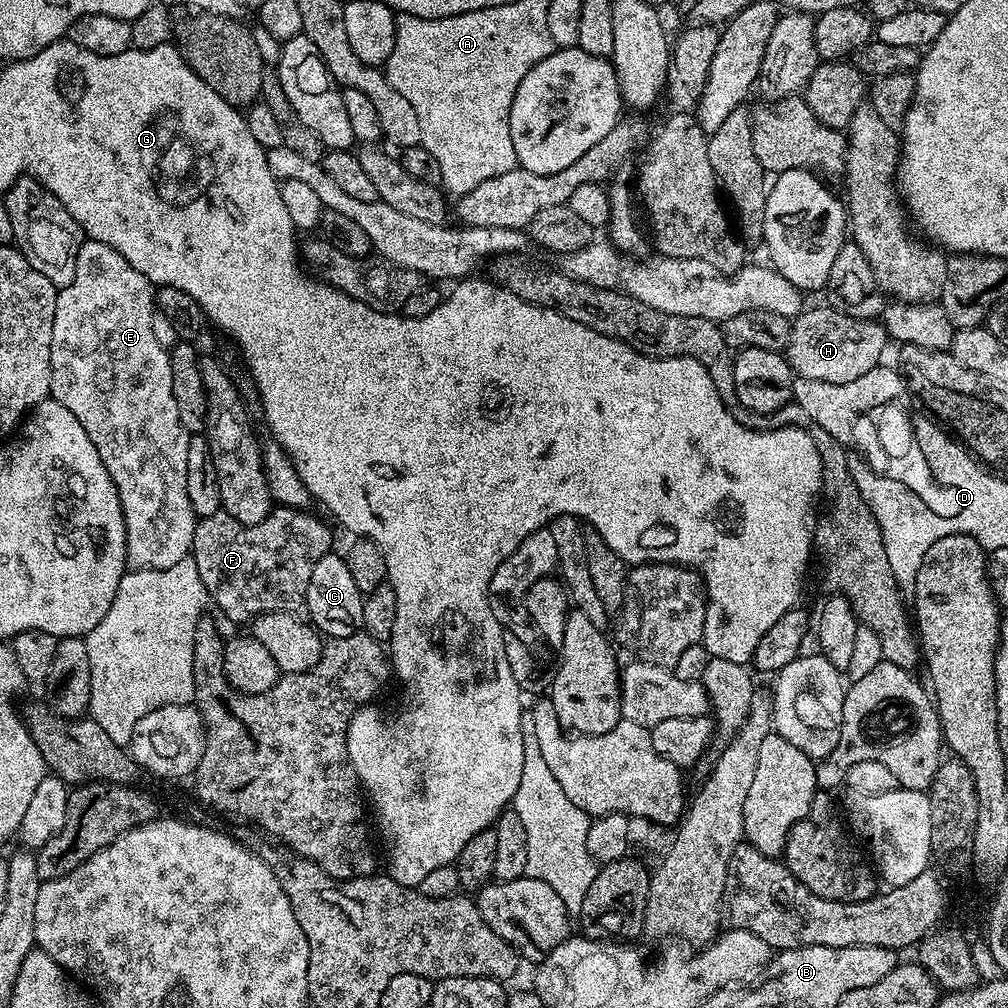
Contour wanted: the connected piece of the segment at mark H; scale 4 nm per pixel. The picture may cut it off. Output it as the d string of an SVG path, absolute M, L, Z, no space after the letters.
M808 306L792 320L786 355L788 365L799 379L841 384L854 382L854 378L862 378L866 370L878 367L887 344L890 344L890 337L883 323L850 318L827 306Z

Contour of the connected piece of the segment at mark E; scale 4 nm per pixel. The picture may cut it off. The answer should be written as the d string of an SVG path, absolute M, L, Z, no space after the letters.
M85 239L78 250L78 266L74 270L74 282L70 286L59 289L56 293L54 306L54 334L50 338L50 396L51 399L62 402L78 422L82 422L82 430L90 434L90 442L94 442L94 450L98 450L98 458L106 466L114 486L118 490L118 498L122 502L122 514L126 522L126 550L128 564L133 569L169 568L178 562L189 559L194 530L198 517L194 506L190 506L190 494L186 490L186 450L188 449L189 433L182 426L182 418L178 418L178 402L174 402L174 378L170 374L169 349L163 348L154 334L154 285L147 280L118 250L106 246L106 242L94 242Z

